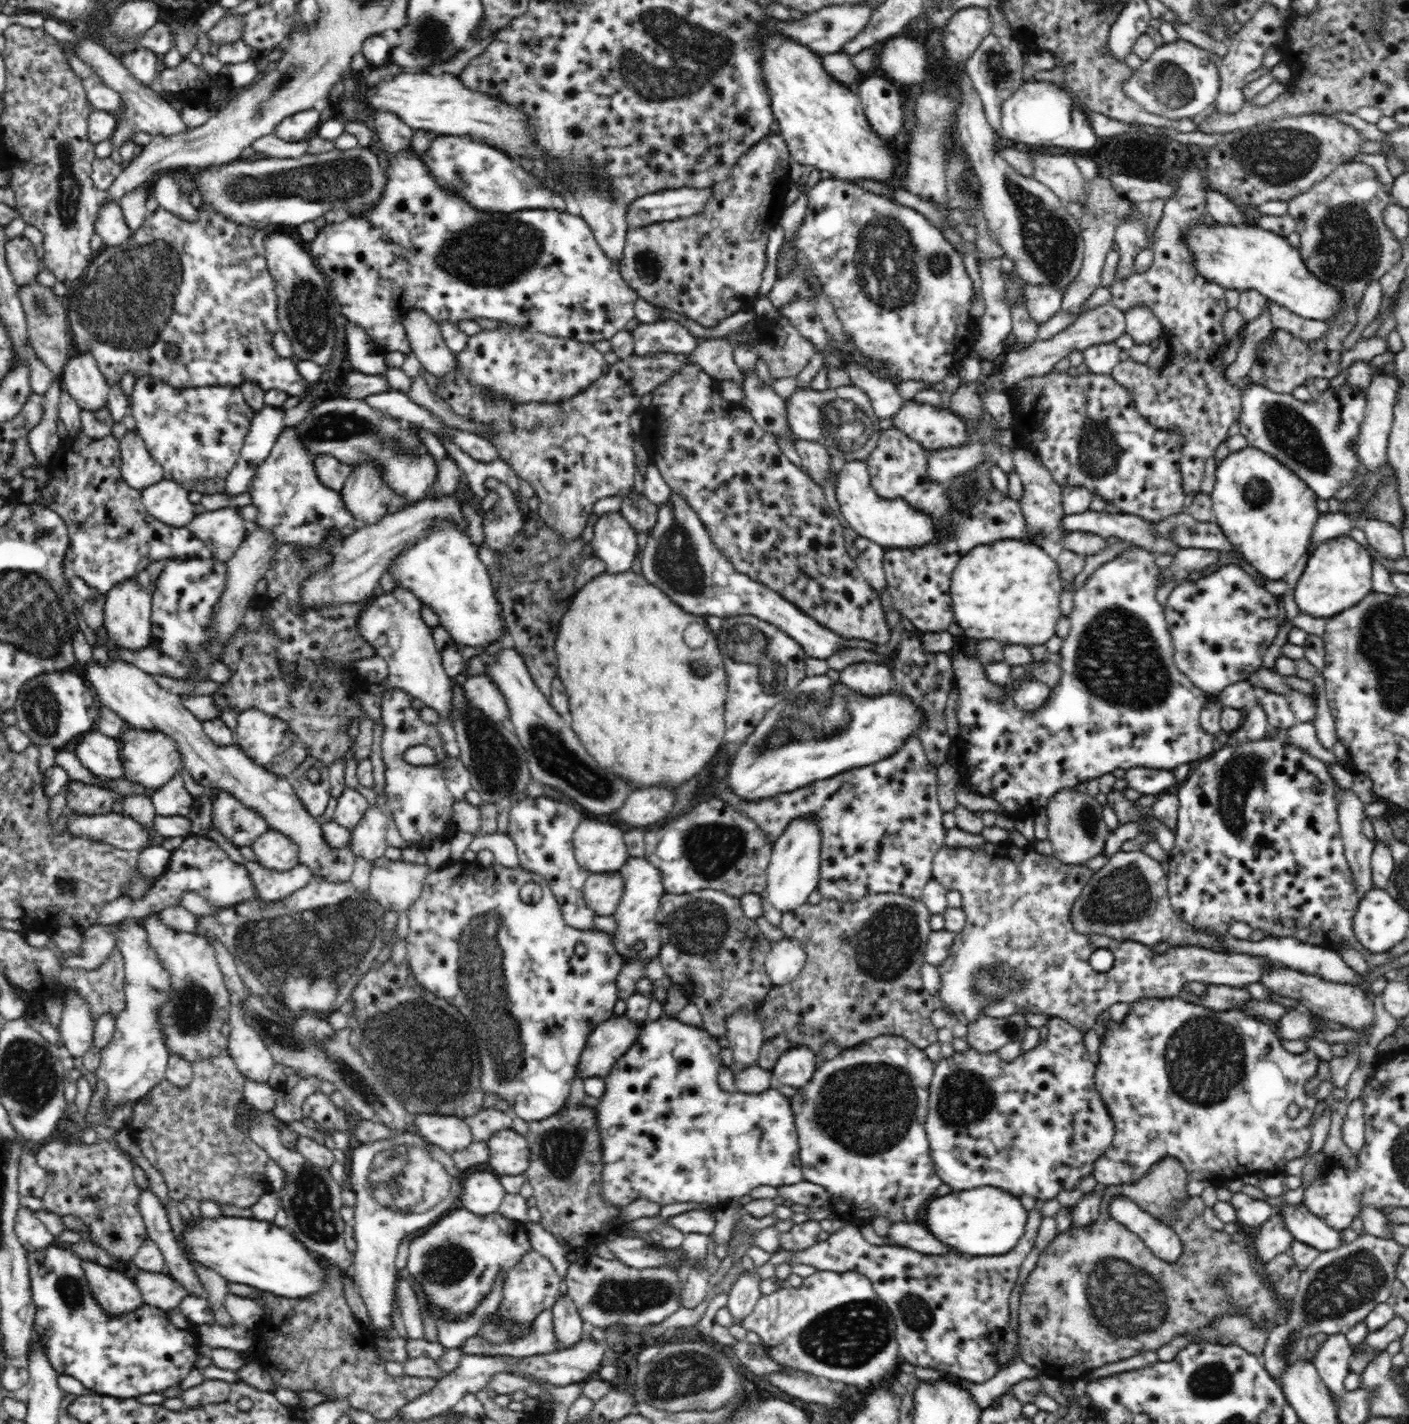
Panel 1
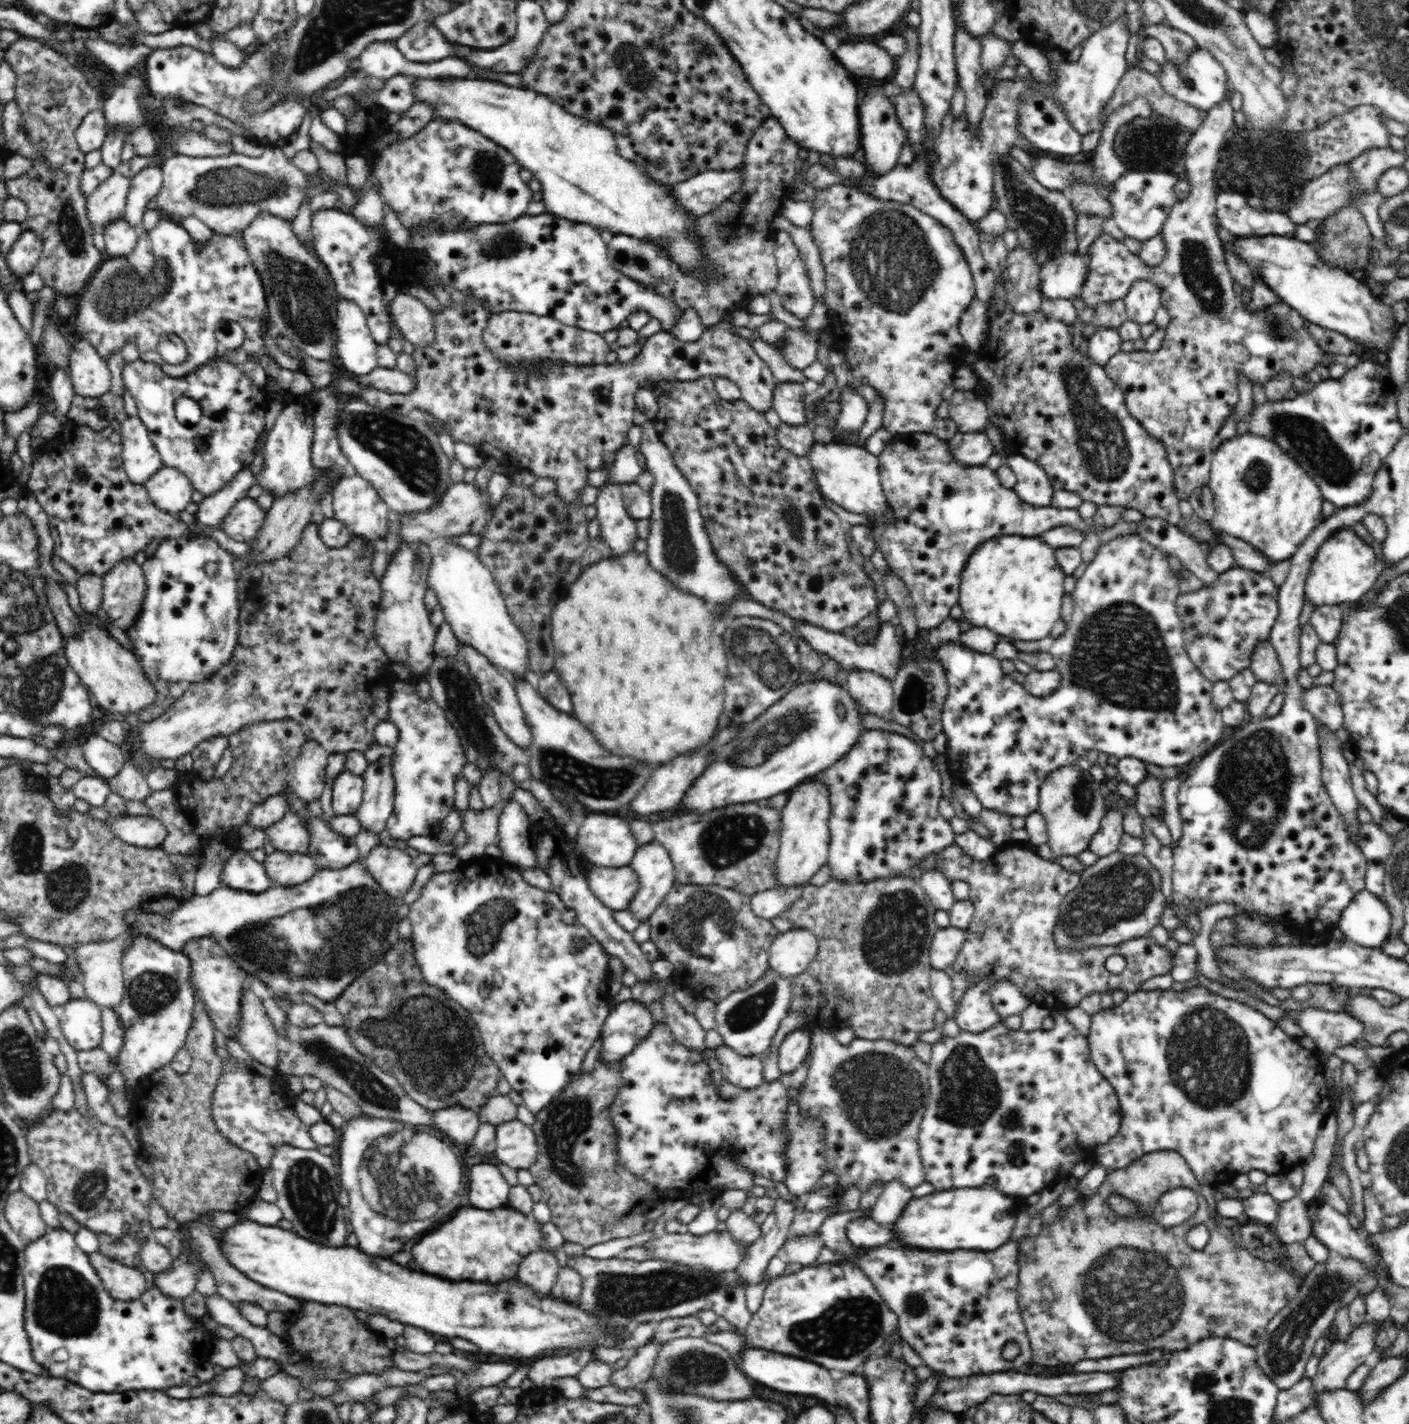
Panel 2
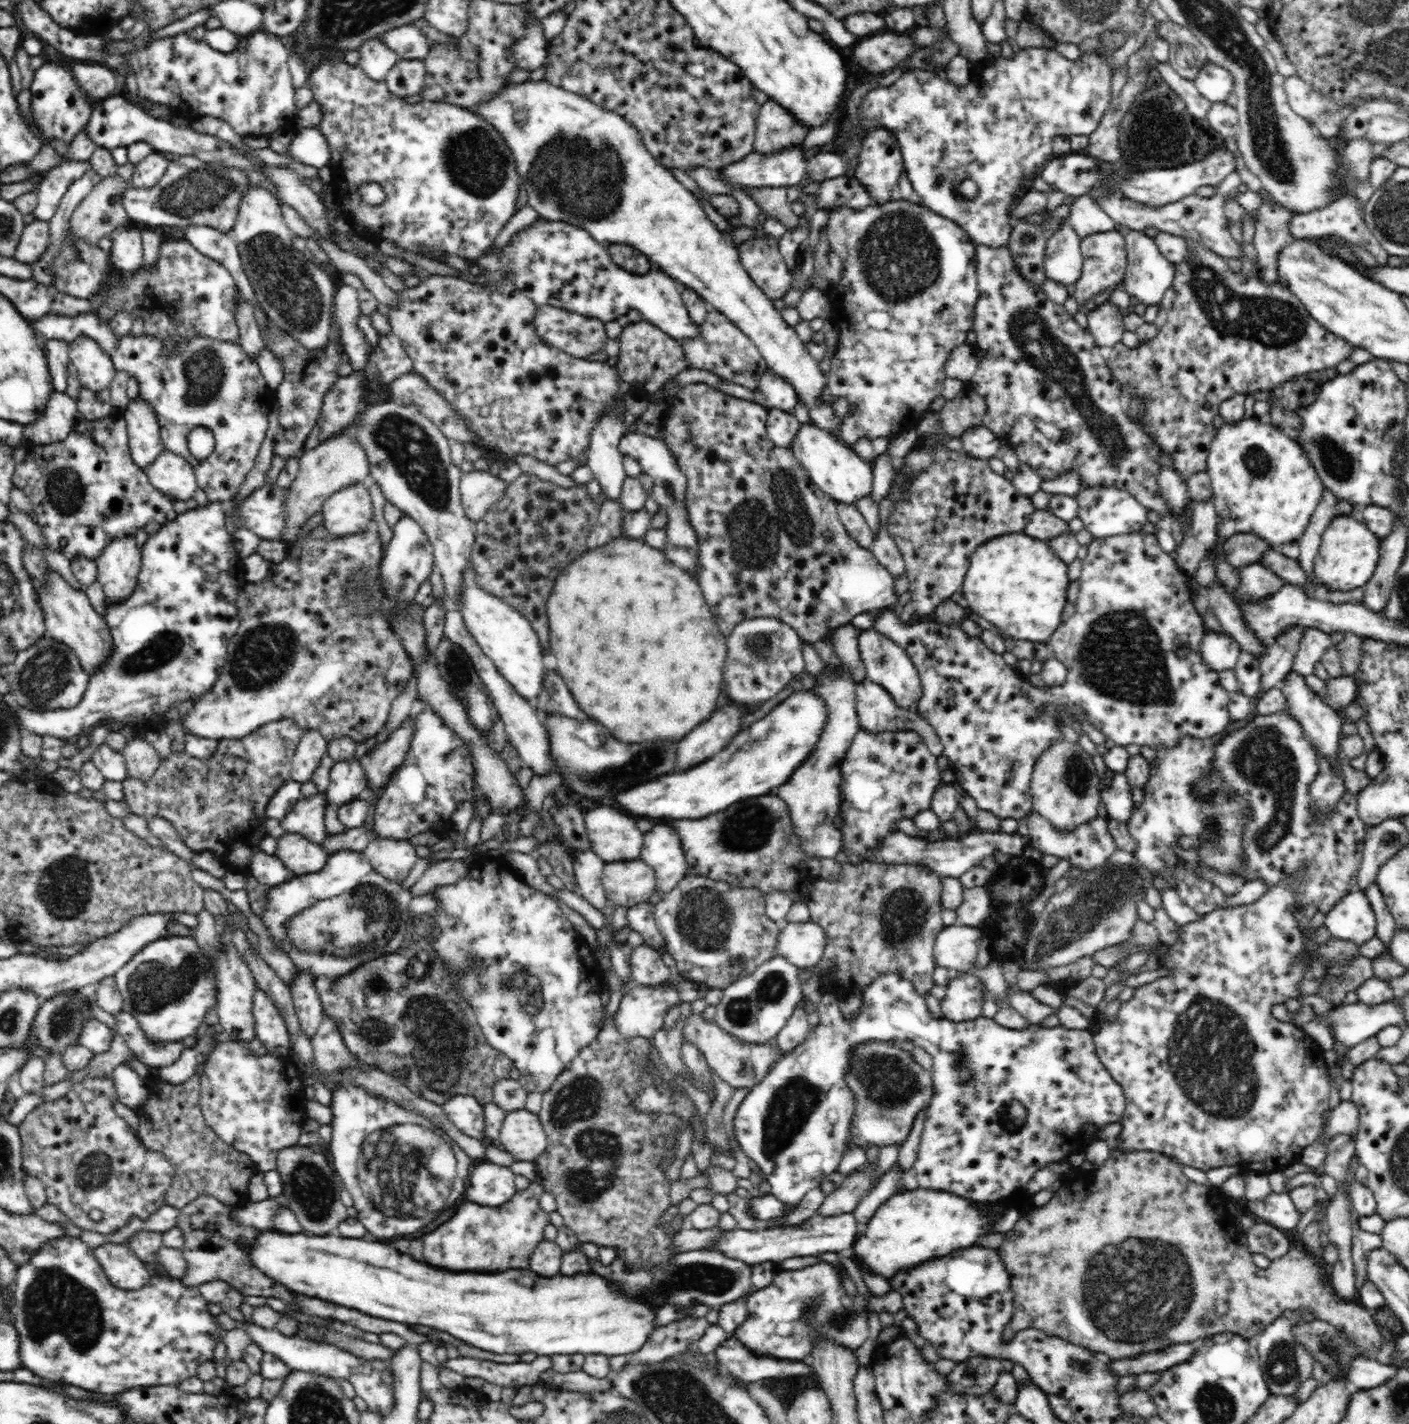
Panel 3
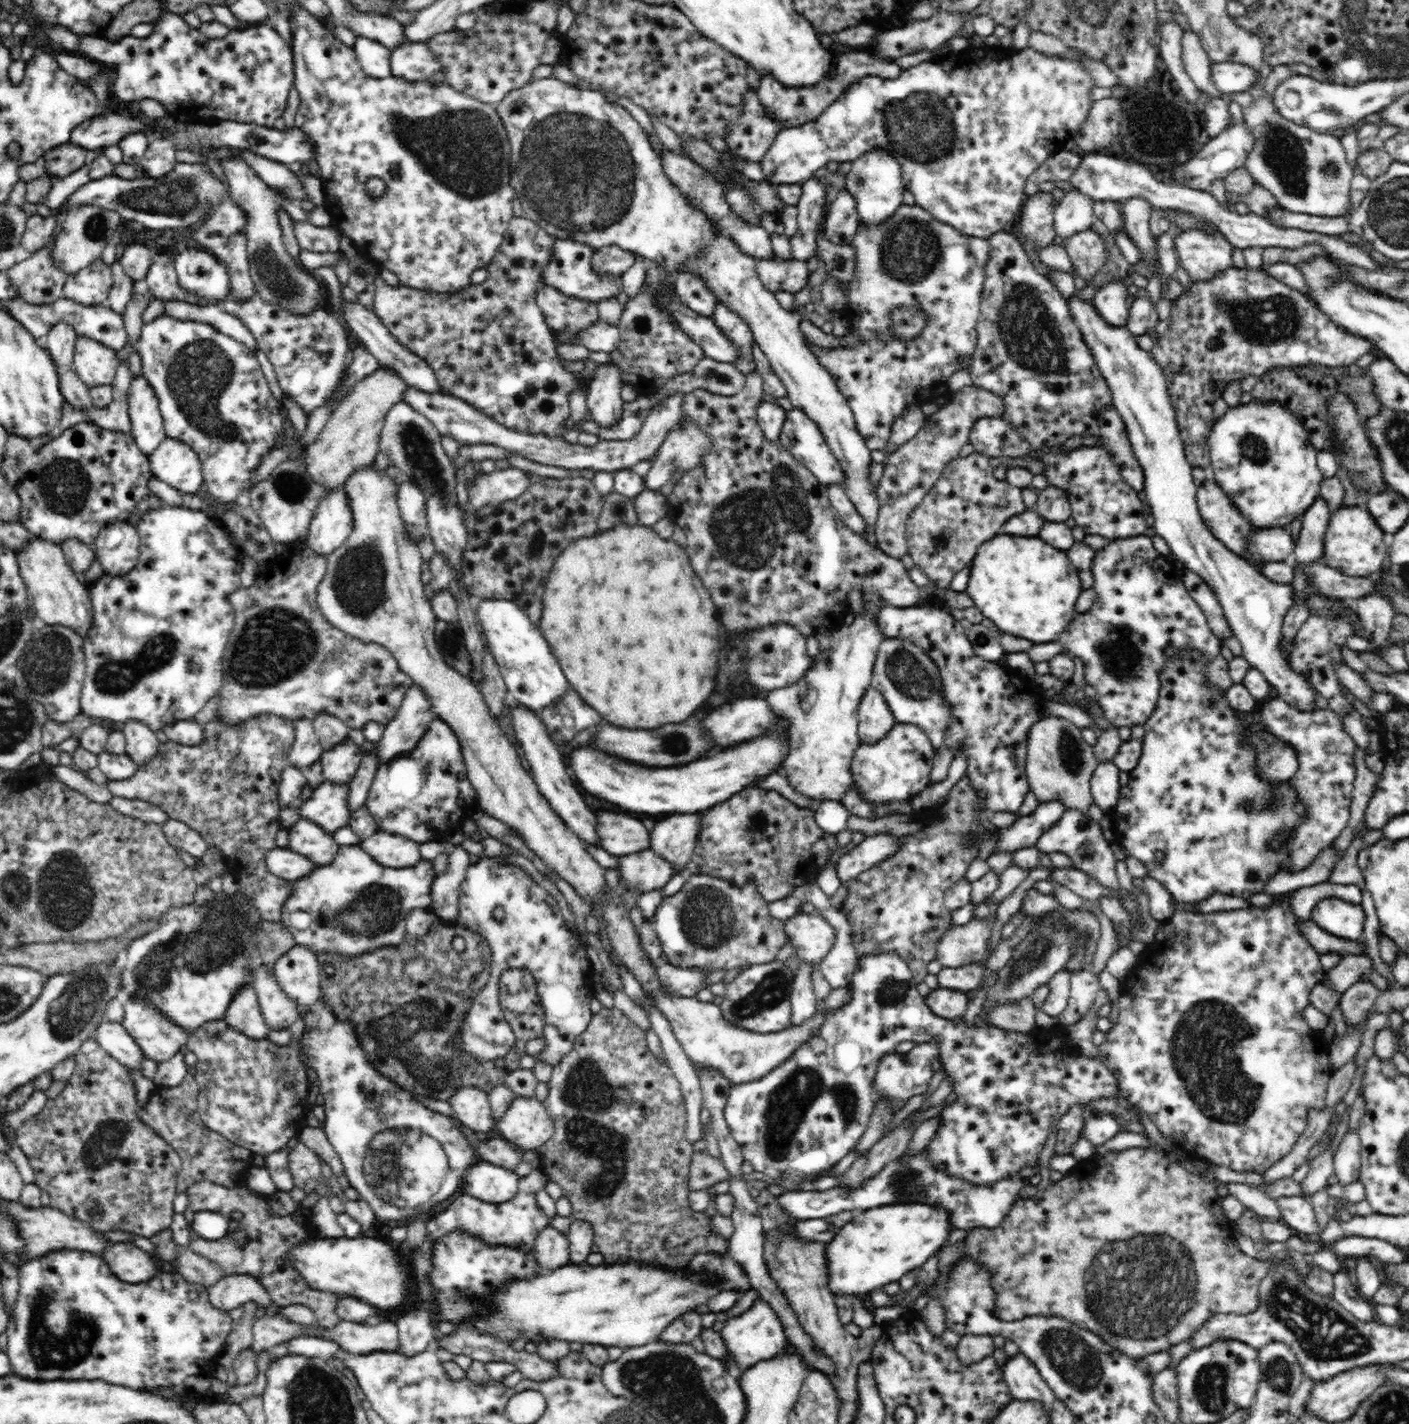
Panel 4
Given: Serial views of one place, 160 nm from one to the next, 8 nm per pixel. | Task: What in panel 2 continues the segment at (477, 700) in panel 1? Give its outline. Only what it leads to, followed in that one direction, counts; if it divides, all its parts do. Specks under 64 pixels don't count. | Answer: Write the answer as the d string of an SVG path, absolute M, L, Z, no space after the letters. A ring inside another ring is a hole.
M459 642L458 650L460 652L460 658L469 667L472 677L476 679L481 695L483 696L485 703L493 712L501 729L510 737L510 740L512 740L513 743L516 743L522 748L528 748L531 743L532 735L527 727L524 711L520 706L516 694L515 684L510 683L508 678L501 676L498 673L497 668L490 663L490 660L486 658L486 656L479 654L474 647Z

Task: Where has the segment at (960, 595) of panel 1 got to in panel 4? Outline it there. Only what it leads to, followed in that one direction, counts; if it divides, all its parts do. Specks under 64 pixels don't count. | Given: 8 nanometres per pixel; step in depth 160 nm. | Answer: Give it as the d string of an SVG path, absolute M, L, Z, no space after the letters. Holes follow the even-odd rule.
M1001 534L982 544L970 565L968 588L965 590L980 608L986 618L990 618L1002 632L1022 636L1032 642L1048 642L1058 638L1058 634L1074 618L1074 602L1082 592L1082 582L1078 570L1074 569L1066 551L1060 551L1042 541L1039 537L1024 537Z

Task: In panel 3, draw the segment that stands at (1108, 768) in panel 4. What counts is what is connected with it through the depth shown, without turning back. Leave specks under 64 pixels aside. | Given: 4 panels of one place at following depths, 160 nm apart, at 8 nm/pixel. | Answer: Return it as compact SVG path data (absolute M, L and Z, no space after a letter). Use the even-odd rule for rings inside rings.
M1114 773L1110 787L1100 792L1100 799L1102 805L1106 806L1108 817L1126 825L1135 808L1130 792L1131 785L1125 774Z

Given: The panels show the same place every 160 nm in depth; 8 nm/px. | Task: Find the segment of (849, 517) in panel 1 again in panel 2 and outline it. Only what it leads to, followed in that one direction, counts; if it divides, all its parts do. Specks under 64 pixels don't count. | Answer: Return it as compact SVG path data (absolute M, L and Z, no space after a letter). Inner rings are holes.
M832 441L828 444L814 442L808 456L804 459L805 465L815 474L819 490L824 498L829 498L852 514L866 514L866 525L890 525L894 520L894 511L886 502L886 495L879 479L880 469L877 455L868 452L863 446L847 445Z

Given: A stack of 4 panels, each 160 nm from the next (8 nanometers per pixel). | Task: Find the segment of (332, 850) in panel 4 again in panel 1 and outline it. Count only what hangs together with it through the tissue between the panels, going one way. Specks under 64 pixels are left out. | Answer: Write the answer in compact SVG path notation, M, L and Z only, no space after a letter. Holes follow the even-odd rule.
M247 861L246 867L257 900L274 902L285 899L299 888L304 888L313 877L312 871L303 864L298 864L290 870L270 870L256 861Z

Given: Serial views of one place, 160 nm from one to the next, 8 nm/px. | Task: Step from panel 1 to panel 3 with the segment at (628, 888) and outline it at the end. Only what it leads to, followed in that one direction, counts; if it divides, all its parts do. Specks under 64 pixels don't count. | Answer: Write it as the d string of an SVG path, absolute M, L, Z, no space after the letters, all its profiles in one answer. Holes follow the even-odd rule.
M673 825L653 826L644 834L639 858L654 870L656 892L666 894L686 877L687 862Z

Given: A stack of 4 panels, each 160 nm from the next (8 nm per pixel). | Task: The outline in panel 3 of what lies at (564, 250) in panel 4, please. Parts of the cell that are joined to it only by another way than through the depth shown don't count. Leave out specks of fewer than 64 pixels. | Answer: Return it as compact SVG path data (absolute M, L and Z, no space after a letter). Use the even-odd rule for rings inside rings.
M543 220L538 226L526 227L518 231L511 238L511 241L503 248L496 251L490 248L475 261L468 262L469 265L476 264L481 268L480 274L485 274L485 284L500 284L506 276L506 272L511 270L514 273L513 285L518 291L525 292L526 296L537 306L556 306L575 312L576 314L587 315L590 318L598 318L606 324L616 321L620 316L630 312L632 308L642 313L643 320L652 324L665 332L668 336L682 339L685 343L694 343L694 339L699 340L702 326L692 323L689 312L681 297L681 286L672 277L658 270L656 267L648 270L646 274L636 275L620 268L612 262L612 257L603 247L602 243L594 240L588 231L582 227L563 222L552 222Z

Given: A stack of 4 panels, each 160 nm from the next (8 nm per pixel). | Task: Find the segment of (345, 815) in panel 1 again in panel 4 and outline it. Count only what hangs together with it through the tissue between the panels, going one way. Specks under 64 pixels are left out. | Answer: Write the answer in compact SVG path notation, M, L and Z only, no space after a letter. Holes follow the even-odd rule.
M350 737L334 744L330 750L322 752L320 762L325 780L334 784L349 784L358 772L362 762L361 747L358 747Z

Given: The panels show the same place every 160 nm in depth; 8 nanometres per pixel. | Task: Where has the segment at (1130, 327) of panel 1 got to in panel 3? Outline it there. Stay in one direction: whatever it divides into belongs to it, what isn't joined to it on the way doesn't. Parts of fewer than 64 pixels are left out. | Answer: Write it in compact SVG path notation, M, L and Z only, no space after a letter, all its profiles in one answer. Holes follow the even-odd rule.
M1130 229L1124 238L1127 265L1121 288L1128 292L1134 304L1140 303L1146 307L1160 304L1164 292L1172 286L1176 264L1166 260L1166 257L1158 250L1154 239L1145 235L1142 230Z

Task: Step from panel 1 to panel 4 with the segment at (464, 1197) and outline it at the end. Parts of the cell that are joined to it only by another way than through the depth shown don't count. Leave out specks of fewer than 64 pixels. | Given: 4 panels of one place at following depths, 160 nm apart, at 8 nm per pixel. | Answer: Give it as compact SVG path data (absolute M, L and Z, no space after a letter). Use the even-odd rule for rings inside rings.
M477 1159L465 1174L462 1192L492 1204L512 1200L518 1190L519 1175L494 1163Z

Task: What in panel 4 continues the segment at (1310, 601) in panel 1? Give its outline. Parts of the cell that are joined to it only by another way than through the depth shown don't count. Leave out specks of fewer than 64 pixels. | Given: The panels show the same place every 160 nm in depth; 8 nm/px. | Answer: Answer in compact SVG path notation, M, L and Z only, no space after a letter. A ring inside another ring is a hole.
M1354 505L1334 508L1324 538L1322 564L1350 577L1368 577L1383 569L1389 559L1384 535L1366 508Z

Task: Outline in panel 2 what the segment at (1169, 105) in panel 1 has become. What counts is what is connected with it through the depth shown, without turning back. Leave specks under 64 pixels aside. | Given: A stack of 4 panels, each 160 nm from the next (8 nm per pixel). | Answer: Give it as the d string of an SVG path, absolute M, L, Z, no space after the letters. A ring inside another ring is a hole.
M1194 48L1192 56L1182 66L1175 66L1172 62L1164 62L1161 65L1162 72L1157 76L1158 83L1162 85L1164 93L1174 97L1186 105L1199 111L1210 111L1228 97L1230 90L1228 76L1222 64L1214 56L1202 48Z

